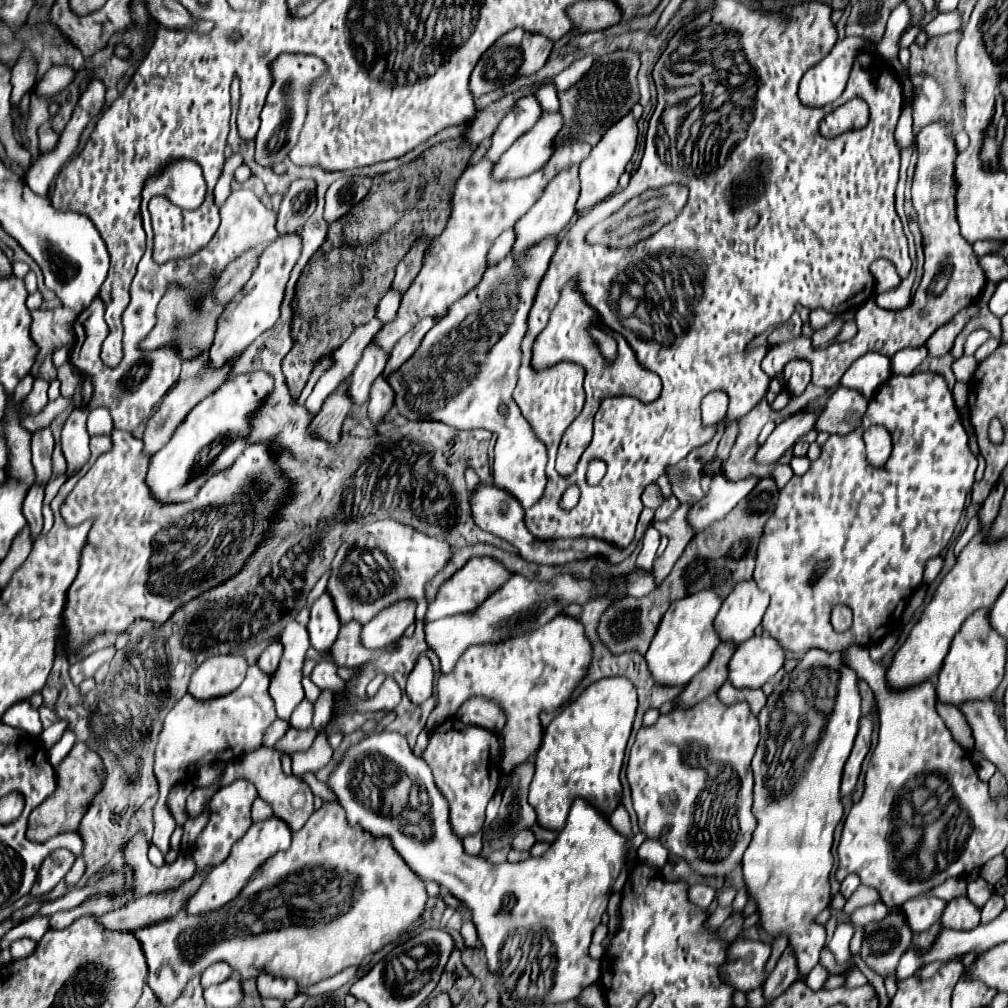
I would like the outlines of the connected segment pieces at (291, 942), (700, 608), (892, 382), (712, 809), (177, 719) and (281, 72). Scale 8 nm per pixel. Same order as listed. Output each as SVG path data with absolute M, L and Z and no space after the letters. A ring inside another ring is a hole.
M329 801L317 809L301 831L293 835L291 847L271 857L241 891L237 899L213 911L209 915L193 917L179 911L175 917L137 929L133 935L143 947L147 959L147 983L163 1005L171 1005L193 975L201 975L209 965L225 961L241 975L241 979L253 979L259 973L273 973L279 977L291 977L297 985L307 987L319 983L339 971L359 965L361 959L379 951L383 945L397 941L405 929L423 913L427 903L427 891L423 879L415 875L401 855L393 849L387 837L373 837L361 827L349 827L343 809ZM345 915L345 923L311 923L311 921L335 921Z
M711 589L697 591L671 603L645 655L649 671L653 673L657 683L683 687L709 663L715 647L719 645L719 635L713 627L713 619L719 613L721 603L723 599L719 599L719 595L715 595L715 591Z
M921 371L921 373L913 373L913 375L893 375L891 379L887 379L883 383L883 387L877 391L877 395L871 399L871 403L867 407L867 413L863 417L861 427L855 429L855 431L851 431L845 437L831 435L827 439L827 443L821 447L821 457L811 463L809 471L803 477L793 477L785 485L785 489L779 493L777 509L771 515L771 519L767 521L767 525L763 529L763 535L759 539L759 547L757 547L757 567L755 567L755 575L753 575L753 579L761 585L761 589L767 591L769 597L771 597L761 627L773 639L777 639L787 651L793 651L793 653L799 653L799 651L805 653L805 651L809 651L813 647L815 649L823 649L823 651L843 651L843 649L847 649L847 645L863 645L865 647L865 645L871 645L871 643L881 641L889 631L893 631L901 623L901 613L905 611L911 595L915 593L915 589L923 581L925 563L931 557L937 557L941 553L941 549L947 547L947 543L951 541L953 531L955 531L955 527L957 527L957 523L959 523L959 519L963 515L965 499L967 499L967 495L969 495L969 491L971 491L971 487L975 483L975 469L977 469L977 459L971 453L967 441L969 441L969 437L967 437L967 433L965 433L963 425L961 425L957 407L953 403L951 391L949 391L947 381L945 381L943 375L933 373L933 371ZM869 425L883 425L891 433L893 451L891 451L891 455L889 455L889 459L885 461L883 467L871 467L867 463L867 459L865 459L863 431ZM837 603L843 603L843 605L847 605L853 611L853 625L845 633L835 633L833 627L831 627L831 609Z
M711 695L707 699L703 699L701 703L689 707L689 709L673 709L671 713L667 715L661 715L657 719L655 725L651 727L641 727L637 737L635 737L635 743L631 747L631 753L629 753L629 763L627 763L627 779L629 779L629 785L631 785L631 797L633 797L633 809L637 813L637 819L639 819L639 829L647 835L647 839L655 839L659 841L669 853L677 855L677 857L683 857L691 869L695 869L697 873L701 875L727 875L731 873L743 859L743 853L751 841L751 835L757 827L757 821L751 813L751 805L753 805L753 771L751 771L751 759L755 755L755 749L757 749L757 743L759 743L759 721L757 717L751 713L751 709L747 707L747 703L737 703L737 705L723 705L717 695Z
M251 665L243 685L233 693L209 701L197 701L191 695L185 695L165 717L153 763L153 773L159 783L159 799L153 807L153 845L157 845L161 853L169 851L169 837L177 827L167 807L167 795L171 787L179 781L191 779L197 773L197 767L205 763L227 763L261 747L265 729L275 721L275 705L267 689L269 677L257 665Z
M279 55L273 65L273 87L267 95L263 113L261 113L261 127L255 137L255 161L263 167L275 167L281 163L291 147L297 143L299 131L305 121L307 113L307 87L325 71L325 63L317 57L307 55Z

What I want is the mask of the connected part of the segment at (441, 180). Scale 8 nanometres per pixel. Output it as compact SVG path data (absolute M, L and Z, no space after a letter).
M455 137L449 141L439 143L433 149L427 149L425 169L399 169L395 173L387 173L389 179L375 181L371 193L339 223L329 227L329 235L339 233L345 241L325 241L321 249L311 257L307 267L303 269L303 275L299 279L299 299L295 301L295 317L293 317L293 339L295 345L291 353L283 359L283 373L287 377L287 383L291 383L291 395L299 397L309 373L317 359L331 355L337 347L345 343L345 339L353 333L355 327L365 325L369 319L375 317L377 303L381 297L391 289L395 267L397 263L407 255L411 243L415 237L425 233L429 239L443 233L447 219L451 215L451 195L455 191L455 179L467 169L471 153L477 149L475 143L467 143L465 137Z

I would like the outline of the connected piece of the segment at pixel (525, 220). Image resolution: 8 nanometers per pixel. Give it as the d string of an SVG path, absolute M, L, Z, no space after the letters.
M567 167L567 171L561 171L559 175L555 175L549 185L545 187L543 195L537 199L537 203L517 221L515 231L517 231L517 241L513 251L525 251L527 247L535 245L537 241L545 239L547 235L557 235L561 233L567 223L573 219L575 215L575 203L579 197L579 177L577 177L579 167Z

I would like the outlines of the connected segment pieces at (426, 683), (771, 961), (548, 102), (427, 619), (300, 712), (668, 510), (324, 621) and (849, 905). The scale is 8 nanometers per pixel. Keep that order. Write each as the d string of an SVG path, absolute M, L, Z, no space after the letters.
M421 655L415 669L411 671L409 679L407 679L407 687L405 687L407 697L411 699L411 703L421 705L423 701L427 701L433 693L433 667L431 661Z
M781 936L777 939L775 939L772 942L772 952L771 955L766 963L765 967L765 972L766 975L768 976L771 971L775 968L775 965L777 964L777 961L781 957L783 951L787 948L788 946L788 939L786 936Z
M549 83L549 85L543 85L539 91L537 91L537 99L543 107L543 111L557 111L557 87L555 83Z
M481 557L481 559L471 559L461 571L457 571L447 583L441 585L437 599L429 605L425 617L423 617L423 625L437 621L441 617L449 617L449 615L457 615L457 613L469 613L475 607L479 607L487 595L491 595L495 589L499 589L505 581L509 581L513 575L495 559L489 557Z
M306 698L295 708L290 718L290 725L296 729L307 729L312 725L314 705Z
M674 495L665 499L659 508L656 509L654 521L665 521L679 507L680 501Z
M323 593L311 607L311 617L307 623L311 647L315 647L317 651L323 651L323 653L329 653L331 643L335 643L335 639L337 639L339 627L341 627L341 623L335 613L333 601L327 599L327 593Z
M859 887L849 899L847 899L847 903L845 903L845 913L847 915L851 915L855 909L859 909L859 907L865 907L865 905L871 905L871 903L877 903L879 901L879 897L877 897L877 891L873 891L871 887Z

